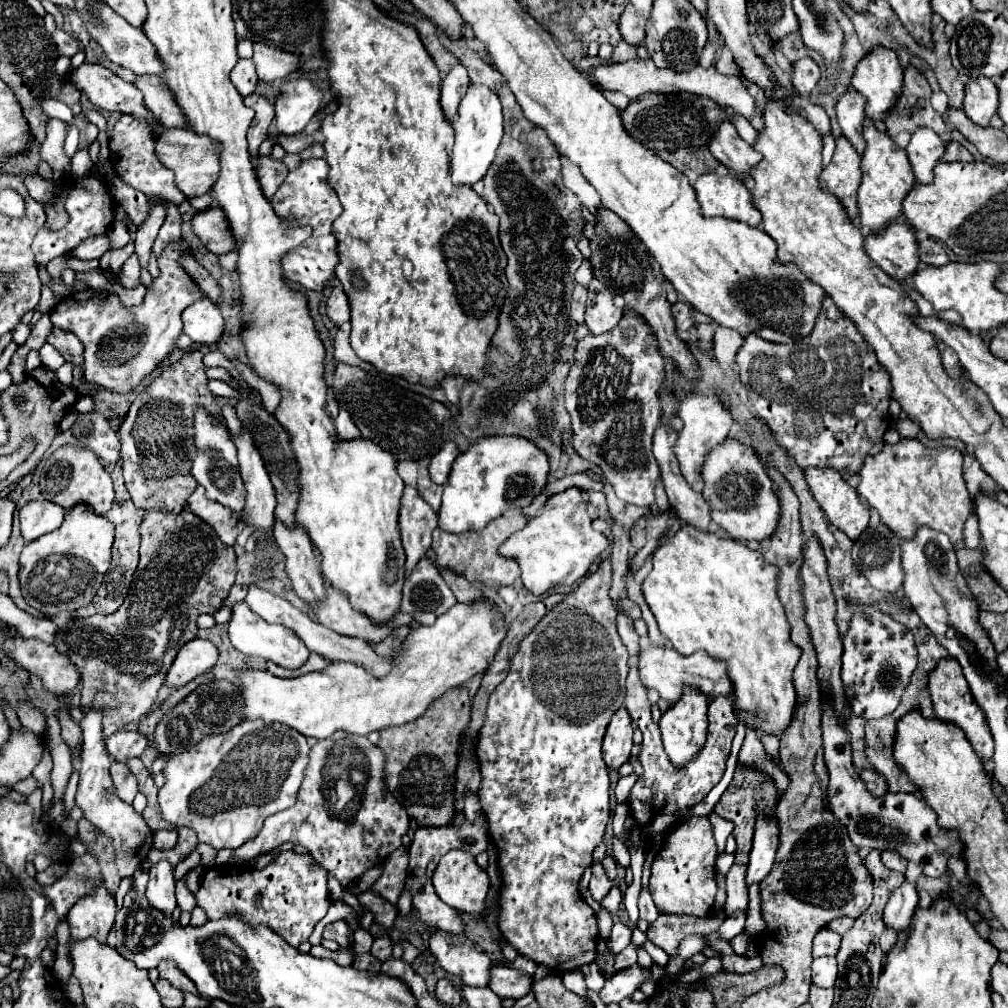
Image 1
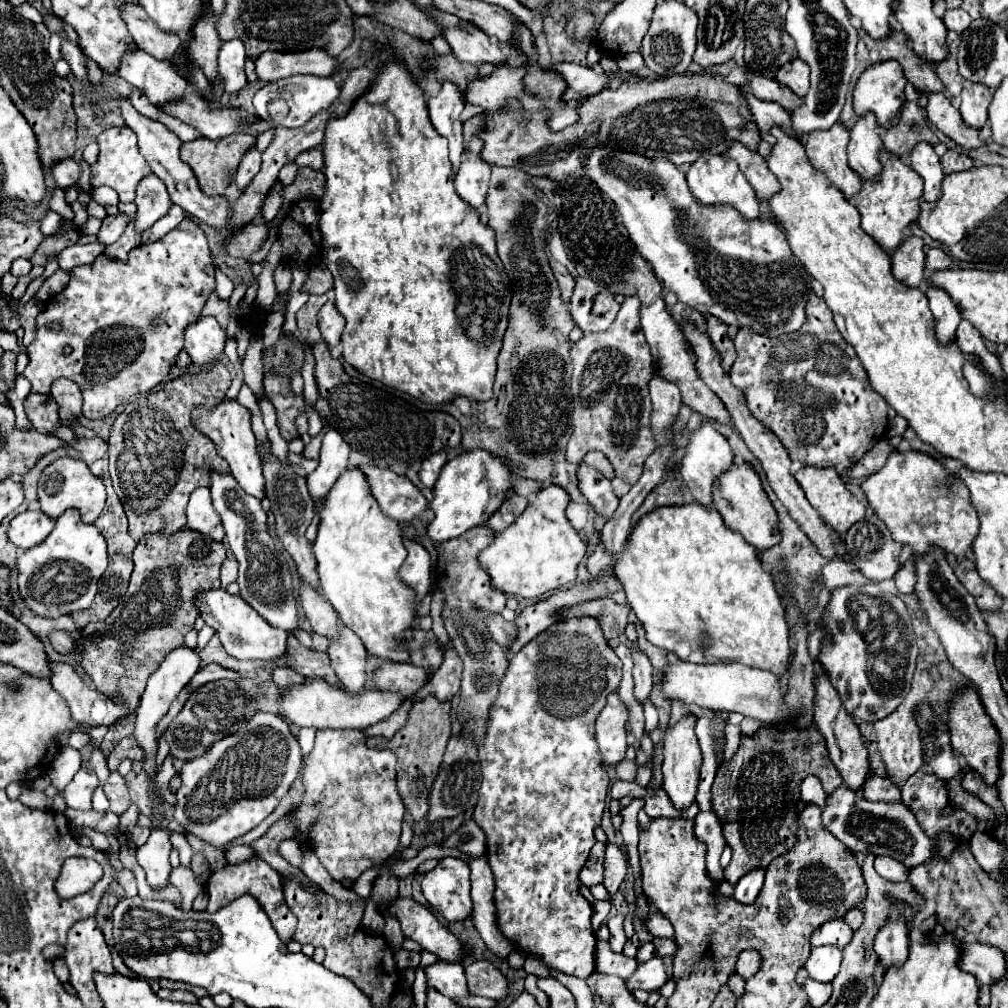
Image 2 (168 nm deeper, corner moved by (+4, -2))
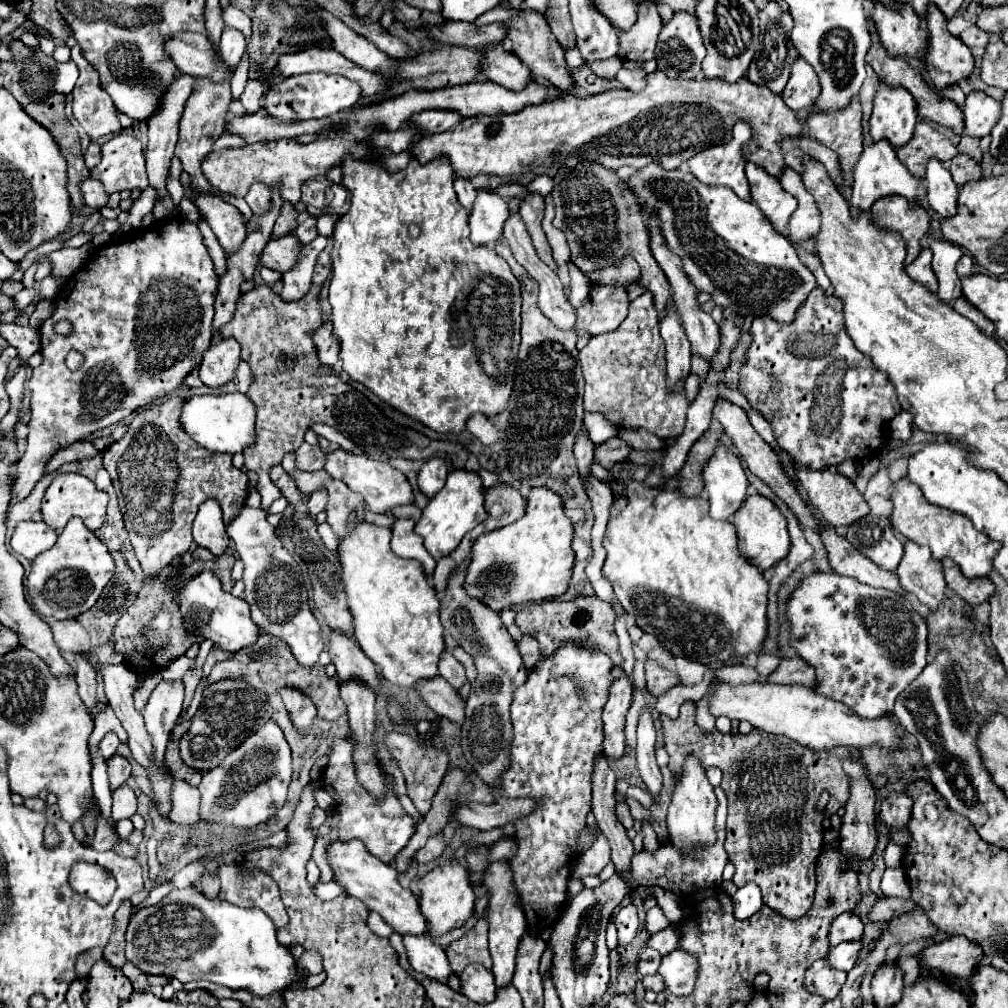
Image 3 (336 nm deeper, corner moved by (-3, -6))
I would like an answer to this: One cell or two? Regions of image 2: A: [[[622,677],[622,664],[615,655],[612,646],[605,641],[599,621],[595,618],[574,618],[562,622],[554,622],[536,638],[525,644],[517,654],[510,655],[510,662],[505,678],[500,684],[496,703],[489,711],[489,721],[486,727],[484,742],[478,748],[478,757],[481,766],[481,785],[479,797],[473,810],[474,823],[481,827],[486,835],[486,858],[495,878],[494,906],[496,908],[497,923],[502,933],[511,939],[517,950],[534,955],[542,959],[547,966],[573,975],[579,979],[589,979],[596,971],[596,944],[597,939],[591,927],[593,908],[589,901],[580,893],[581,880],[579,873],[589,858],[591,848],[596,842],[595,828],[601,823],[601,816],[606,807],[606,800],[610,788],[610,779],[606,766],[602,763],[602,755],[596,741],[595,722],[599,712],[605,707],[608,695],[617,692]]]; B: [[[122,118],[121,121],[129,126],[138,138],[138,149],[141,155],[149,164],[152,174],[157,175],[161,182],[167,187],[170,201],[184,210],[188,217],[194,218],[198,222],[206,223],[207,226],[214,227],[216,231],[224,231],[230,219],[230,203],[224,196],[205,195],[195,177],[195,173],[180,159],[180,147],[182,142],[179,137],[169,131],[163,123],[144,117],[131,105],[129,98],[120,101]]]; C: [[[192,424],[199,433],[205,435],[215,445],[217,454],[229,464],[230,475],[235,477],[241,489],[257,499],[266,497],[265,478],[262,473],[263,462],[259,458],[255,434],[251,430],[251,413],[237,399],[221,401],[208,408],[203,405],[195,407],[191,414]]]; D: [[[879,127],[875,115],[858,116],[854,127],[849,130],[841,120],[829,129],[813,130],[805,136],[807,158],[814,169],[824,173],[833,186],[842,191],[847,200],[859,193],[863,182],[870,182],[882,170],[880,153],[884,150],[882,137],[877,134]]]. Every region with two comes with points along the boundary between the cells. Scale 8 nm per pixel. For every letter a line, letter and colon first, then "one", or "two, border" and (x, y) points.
A: one
B: one
C: one
D: two, border (850, 130), (849, 142), (845, 150), (847, 165), (862, 182)

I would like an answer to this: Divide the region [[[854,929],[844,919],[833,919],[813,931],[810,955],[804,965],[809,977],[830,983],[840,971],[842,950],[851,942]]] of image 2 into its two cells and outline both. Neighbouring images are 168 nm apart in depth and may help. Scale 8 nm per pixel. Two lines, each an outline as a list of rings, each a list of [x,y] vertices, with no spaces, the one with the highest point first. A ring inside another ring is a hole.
[[[833,919],[813,931],[810,946],[836,946],[843,950],[851,942],[853,935],[854,929],[844,919]]]
[[[836,946],[811,947],[804,965],[809,977],[822,983],[830,983],[840,971],[842,949]]]

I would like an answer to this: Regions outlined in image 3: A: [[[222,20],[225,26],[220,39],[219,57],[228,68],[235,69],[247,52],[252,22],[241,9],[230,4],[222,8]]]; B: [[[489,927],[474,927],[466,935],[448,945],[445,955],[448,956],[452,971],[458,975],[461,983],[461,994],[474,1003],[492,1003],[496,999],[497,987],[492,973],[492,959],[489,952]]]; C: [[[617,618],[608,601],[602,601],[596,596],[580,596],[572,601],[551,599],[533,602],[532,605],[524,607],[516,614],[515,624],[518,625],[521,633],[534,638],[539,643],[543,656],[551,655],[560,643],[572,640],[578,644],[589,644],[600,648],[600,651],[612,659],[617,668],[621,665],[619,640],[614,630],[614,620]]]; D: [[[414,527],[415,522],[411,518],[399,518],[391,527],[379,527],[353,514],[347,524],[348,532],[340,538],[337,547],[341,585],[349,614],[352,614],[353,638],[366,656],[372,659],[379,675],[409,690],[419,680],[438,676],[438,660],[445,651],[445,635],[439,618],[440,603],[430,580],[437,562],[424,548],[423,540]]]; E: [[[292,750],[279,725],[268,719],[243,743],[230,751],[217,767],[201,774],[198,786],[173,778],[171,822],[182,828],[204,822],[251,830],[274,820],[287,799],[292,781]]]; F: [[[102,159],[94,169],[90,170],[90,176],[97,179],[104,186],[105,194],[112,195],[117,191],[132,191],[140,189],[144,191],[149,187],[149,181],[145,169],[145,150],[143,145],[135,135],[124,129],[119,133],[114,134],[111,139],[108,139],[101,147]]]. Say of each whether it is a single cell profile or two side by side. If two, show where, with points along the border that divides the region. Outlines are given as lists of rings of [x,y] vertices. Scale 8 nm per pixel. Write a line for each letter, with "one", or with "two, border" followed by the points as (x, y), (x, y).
A: two, border (225, 26), (235, 27), (247, 40)
B: two, border (490, 970), (478, 963), (472, 963), (458, 975)
C: one
D: two, border (391, 527), (391, 550), (399, 556), (414, 559), (429, 579)
E: two, border (197, 786), (200, 796), (198, 813), (202, 820)
F: one

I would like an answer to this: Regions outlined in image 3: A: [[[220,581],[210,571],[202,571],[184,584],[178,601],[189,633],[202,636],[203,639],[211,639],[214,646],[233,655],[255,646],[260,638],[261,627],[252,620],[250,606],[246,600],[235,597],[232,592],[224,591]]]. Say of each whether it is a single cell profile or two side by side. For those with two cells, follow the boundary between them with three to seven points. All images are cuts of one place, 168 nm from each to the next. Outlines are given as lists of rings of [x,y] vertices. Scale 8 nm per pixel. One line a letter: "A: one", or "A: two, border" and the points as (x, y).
A: one

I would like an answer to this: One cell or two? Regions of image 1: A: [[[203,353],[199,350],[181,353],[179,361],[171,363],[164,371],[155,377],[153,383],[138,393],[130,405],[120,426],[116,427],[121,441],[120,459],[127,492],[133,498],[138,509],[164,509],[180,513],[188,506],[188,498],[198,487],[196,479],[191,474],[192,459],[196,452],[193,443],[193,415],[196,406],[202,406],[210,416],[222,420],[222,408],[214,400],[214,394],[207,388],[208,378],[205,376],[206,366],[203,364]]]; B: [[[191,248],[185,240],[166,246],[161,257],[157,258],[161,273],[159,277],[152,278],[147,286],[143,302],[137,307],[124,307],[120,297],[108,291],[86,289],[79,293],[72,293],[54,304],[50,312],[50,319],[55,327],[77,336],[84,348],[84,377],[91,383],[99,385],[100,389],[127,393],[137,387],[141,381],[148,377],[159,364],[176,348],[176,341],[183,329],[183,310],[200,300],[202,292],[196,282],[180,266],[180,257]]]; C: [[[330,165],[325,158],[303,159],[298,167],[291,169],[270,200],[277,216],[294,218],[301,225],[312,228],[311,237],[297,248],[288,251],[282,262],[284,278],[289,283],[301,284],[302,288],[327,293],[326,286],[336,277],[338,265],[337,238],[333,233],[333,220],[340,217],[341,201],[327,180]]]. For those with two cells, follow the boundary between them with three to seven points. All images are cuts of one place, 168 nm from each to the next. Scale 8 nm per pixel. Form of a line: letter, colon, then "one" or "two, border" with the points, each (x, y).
A: one
B: one
C: one

